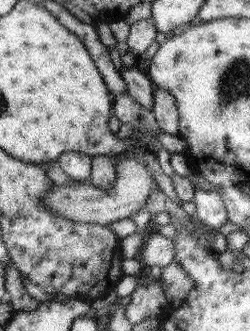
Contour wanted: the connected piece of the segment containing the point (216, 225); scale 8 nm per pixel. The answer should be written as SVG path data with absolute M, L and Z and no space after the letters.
M196 189L193 202L196 205L194 219L203 227L216 231L227 223L225 200L217 192Z

